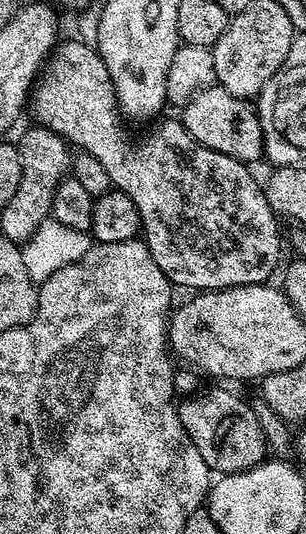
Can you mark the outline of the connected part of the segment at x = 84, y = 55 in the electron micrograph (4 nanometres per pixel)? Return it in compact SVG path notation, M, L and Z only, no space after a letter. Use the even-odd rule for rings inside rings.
M62 40L60 44L53 49L51 56L47 61L47 69L49 74L42 76L40 80L34 84L31 90L31 109L33 105L33 113L37 116L36 124L42 129L50 129L52 133L57 133L70 146L76 147L84 153L90 153L95 159L103 165L107 175L109 176L109 184L112 188L122 189L127 195L131 195L131 199L135 203L135 207L141 216L141 228L143 230L143 240L145 246L151 251L151 255L155 259L155 263L159 263L159 267L167 275L167 279L177 287L182 285L190 291L208 291L233 289L240 285L265 285L270 279L269 276L278 269L282 264L281 261L281 233L277 230L279 218L273 212L273 208L269 206L268 199L265 198L264 188L255 178L249 174L250 166L243 161L237 161L231 155L223 155L219 151L215 151L206 145L198 145L195 138L186 131L184 124L180 120L165 121L157 130L154 131L153 137L145 137L142 141L133 141L133 137L129 134L126 118L123 116L121 106L117 104L117 96L115 95L115 87L111 75L107 71L107 63L103 63L101 54L96 48L84 46L83 43Z

